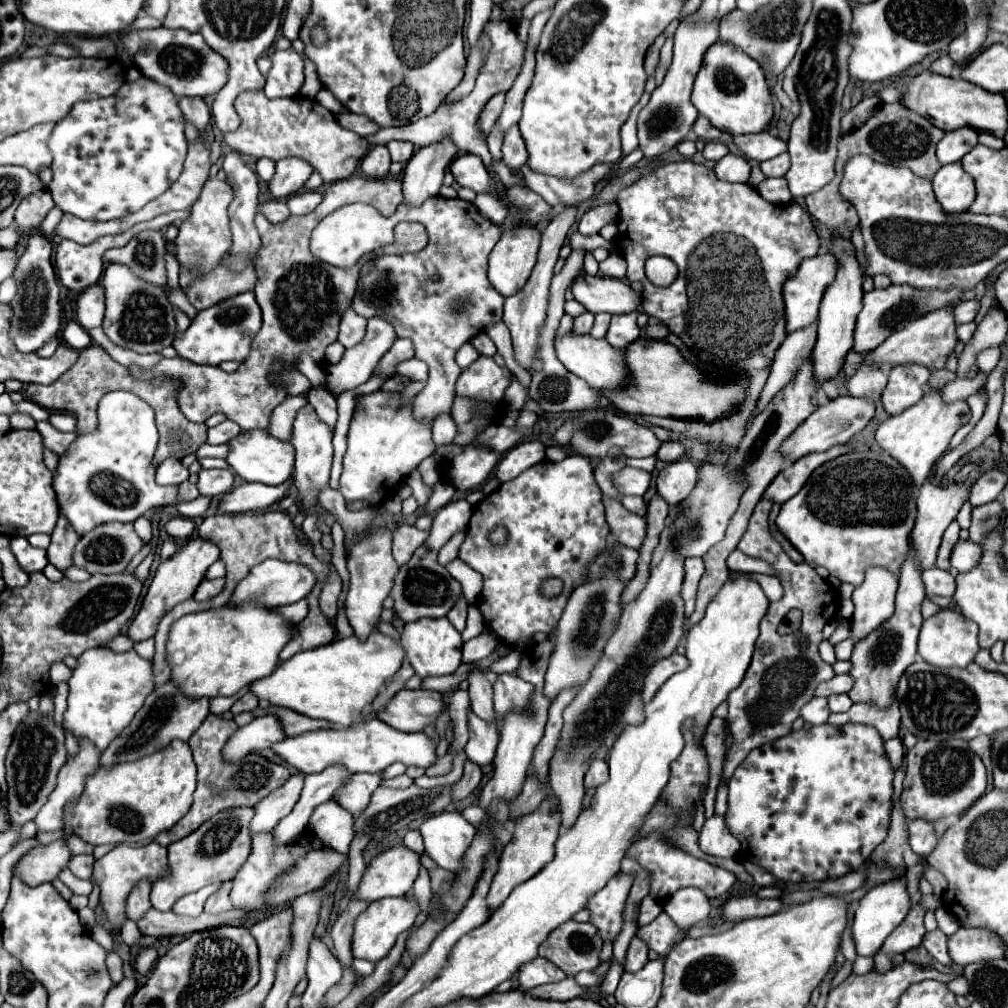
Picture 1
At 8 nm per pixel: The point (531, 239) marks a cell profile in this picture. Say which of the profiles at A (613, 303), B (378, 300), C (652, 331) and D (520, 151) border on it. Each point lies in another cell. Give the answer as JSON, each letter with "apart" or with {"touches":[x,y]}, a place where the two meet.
{"A":"apart","B":{"touches":[493,248]},"C":"apart","D":"apart"}

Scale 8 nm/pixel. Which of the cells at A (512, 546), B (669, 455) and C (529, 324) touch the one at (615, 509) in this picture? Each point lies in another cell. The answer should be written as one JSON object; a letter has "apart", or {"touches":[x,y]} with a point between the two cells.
{"A":{"touches":[605,516]},"B":"apart","C":"apart"}

